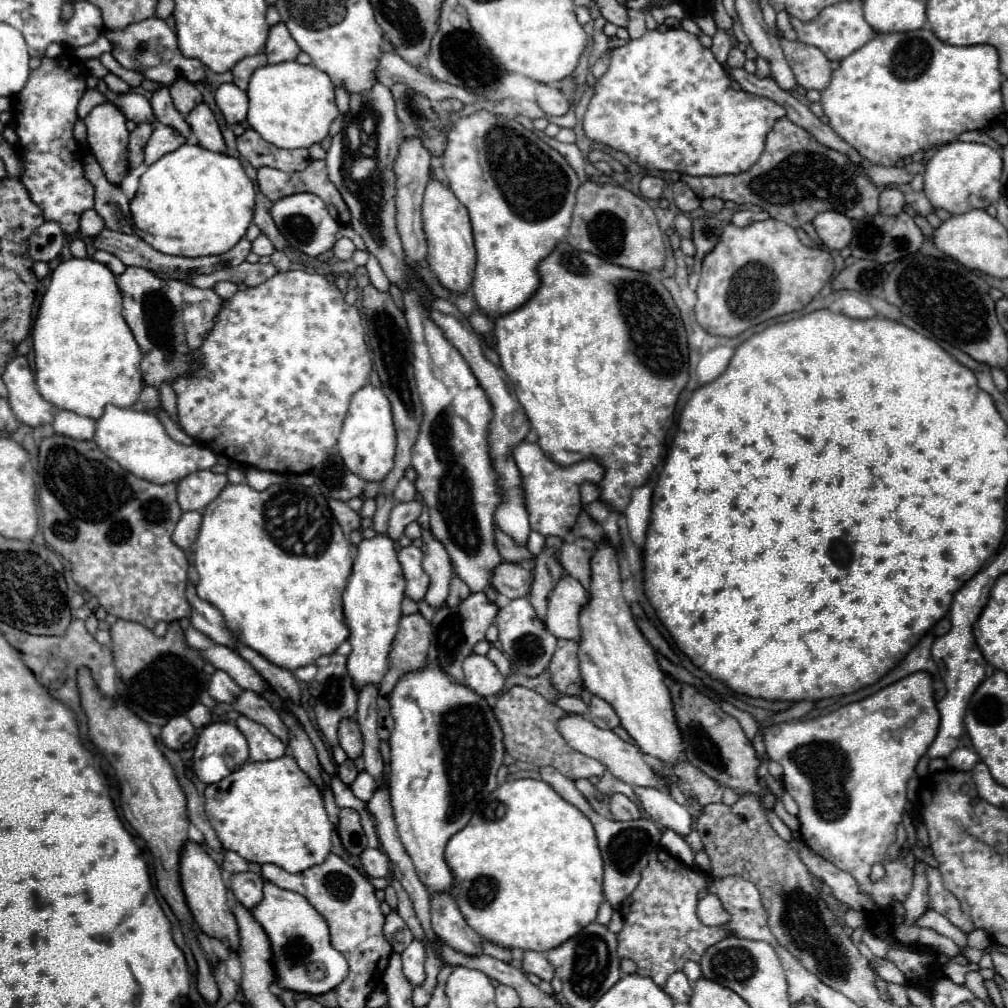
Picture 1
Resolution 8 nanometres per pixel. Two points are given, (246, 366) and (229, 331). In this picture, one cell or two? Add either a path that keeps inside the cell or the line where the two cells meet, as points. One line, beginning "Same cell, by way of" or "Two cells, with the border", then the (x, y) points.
Same cell, by way of (248, 349), (234, 345)

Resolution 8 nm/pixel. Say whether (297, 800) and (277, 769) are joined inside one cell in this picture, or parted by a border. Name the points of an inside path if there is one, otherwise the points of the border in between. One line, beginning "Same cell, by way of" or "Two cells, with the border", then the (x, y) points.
Same cell, by way of (296, 800), (286, 788), (272, 777)

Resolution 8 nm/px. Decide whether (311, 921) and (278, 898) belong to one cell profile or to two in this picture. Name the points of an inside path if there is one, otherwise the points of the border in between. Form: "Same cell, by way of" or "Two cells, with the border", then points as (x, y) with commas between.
Same cell, by way of (293, 913)

